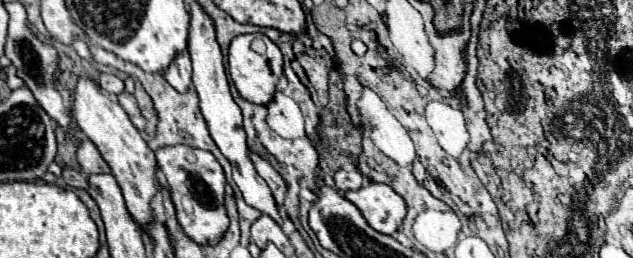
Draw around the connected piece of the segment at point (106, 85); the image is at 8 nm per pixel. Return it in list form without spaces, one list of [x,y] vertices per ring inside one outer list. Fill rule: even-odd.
[[[109,73],[109,75],[99,75],[99,85],[101,85],[103,91],[115,93],[115,95],[119,95],[119,93],[125,91],[123,81],[121,81],[117,75],[111,75],[111,73]]]

